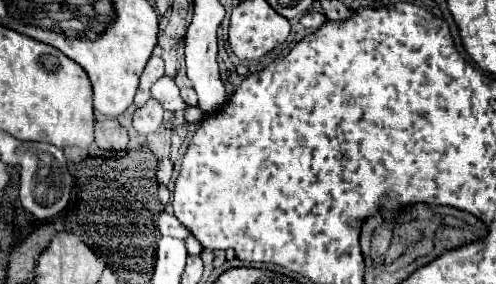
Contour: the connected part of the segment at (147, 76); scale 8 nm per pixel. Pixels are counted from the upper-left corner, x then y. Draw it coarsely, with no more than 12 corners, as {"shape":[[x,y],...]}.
{"shape":[[150,56],[142,76],[140,92],[164,76],[164,60]]}

